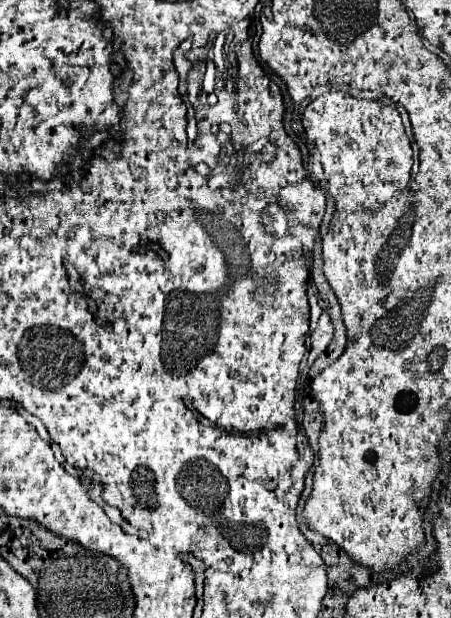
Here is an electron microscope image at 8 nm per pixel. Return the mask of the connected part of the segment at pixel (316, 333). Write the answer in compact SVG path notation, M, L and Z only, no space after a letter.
M323 312L319 319L319 326L310 334L311 345L308 350L307 362L309 366L312 366L315 360L320 354L322 354L330 345L333 335L334 327L331 322L331 326L320 326L322 325L323 318L326 317L326 312Z

